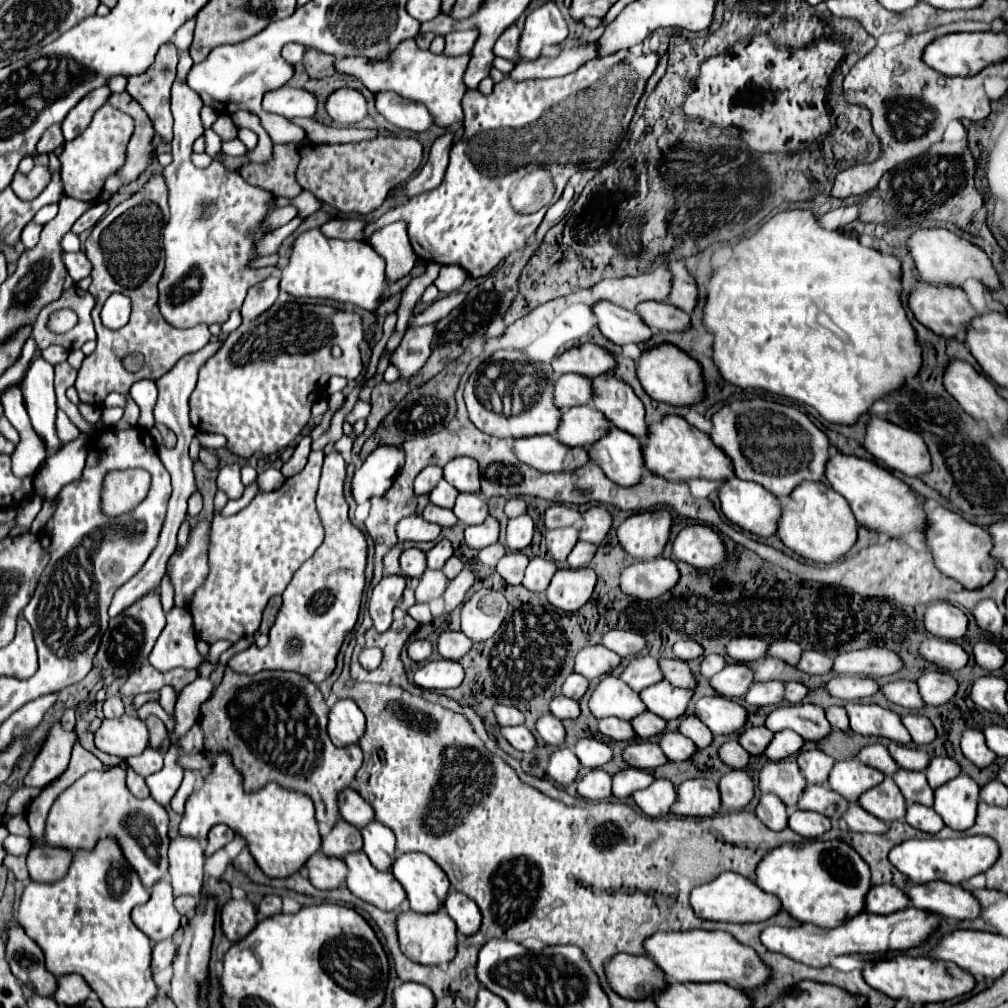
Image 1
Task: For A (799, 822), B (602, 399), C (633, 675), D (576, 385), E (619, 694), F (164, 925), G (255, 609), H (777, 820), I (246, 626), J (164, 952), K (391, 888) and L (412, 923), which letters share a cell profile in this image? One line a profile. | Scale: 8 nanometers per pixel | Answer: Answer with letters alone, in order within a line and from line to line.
A
B
C
D
E
F
G I
H
J
K
L

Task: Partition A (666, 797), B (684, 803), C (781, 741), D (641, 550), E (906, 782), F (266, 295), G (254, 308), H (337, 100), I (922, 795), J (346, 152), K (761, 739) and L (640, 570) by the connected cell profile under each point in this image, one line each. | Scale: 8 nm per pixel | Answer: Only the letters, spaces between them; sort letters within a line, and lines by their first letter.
A
B
C
D
E I
F G
H
J
K
L

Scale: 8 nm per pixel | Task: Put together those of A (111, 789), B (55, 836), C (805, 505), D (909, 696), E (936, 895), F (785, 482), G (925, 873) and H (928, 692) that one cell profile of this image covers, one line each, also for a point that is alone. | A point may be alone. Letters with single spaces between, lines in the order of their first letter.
A B
C
D
E
F
G
H

